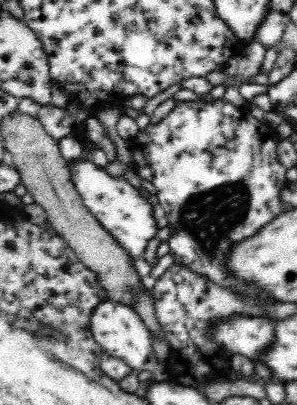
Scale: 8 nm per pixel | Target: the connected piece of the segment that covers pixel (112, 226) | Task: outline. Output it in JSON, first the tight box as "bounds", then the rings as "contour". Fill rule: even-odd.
{"bounds":[72,159,159,257],"contour":[[[90,159],[77,160],[72,165],[72,182],[85,207],[131,256],[141,257],[147,243],[156,237],[159,229],[147,193],[131,186],[126,180],[109,176],[105,169],[96,167]]]}

